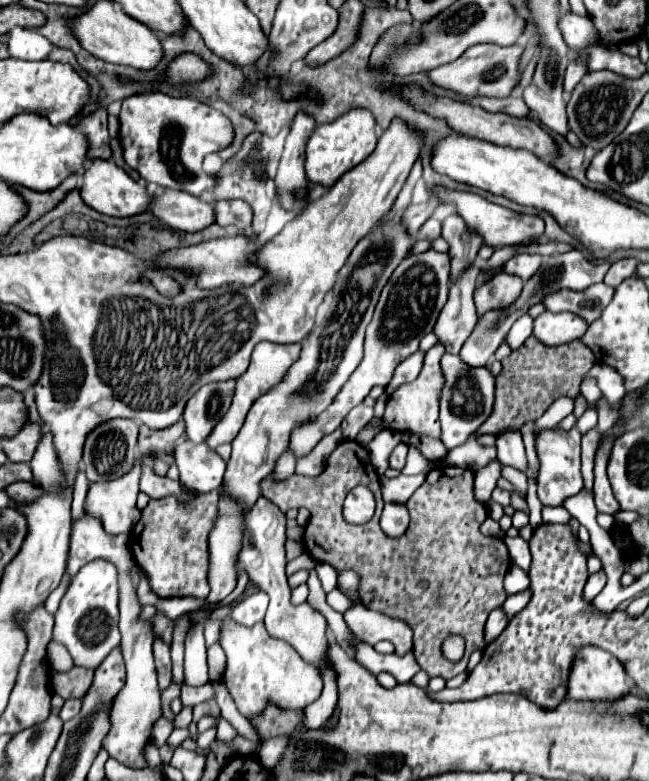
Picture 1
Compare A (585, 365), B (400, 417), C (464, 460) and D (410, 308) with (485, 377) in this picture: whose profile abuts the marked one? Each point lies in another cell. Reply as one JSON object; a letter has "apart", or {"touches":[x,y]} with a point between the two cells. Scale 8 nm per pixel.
{"A":{"touches":[492,407]},"B":{"touches":[439,413]},"C":{"touches":[461,443]},"D":"apart"}

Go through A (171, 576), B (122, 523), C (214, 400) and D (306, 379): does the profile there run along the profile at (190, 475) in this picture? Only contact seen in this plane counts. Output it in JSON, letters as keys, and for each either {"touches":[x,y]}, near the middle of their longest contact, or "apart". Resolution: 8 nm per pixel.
{"A":{"touches":[207,491]},"B":"apart","C":{"touches":[192,442]},"D":{"touches":[222,476]}}

